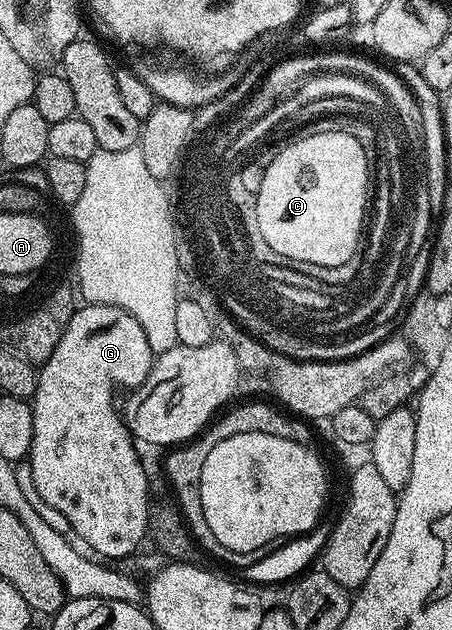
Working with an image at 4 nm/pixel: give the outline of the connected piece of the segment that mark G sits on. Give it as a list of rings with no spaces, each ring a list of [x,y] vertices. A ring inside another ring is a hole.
[[[84,303],[73,312],[52,356],[37,372],[38,380],[30,401],[35,435],[29,457],[33,486],[38,499],[46,507],[59,511],[67,519],[68,529],[75,531],[92,548],[92,553],[100,552],[95,553],[100,557],[129,555],[148,535],[148,478],[134,450],[127,425],[117,415],[117,408],[111,405],[110,396],[115,384],[126,390],[138,388],[141,382],[145,382],[152,363],[149,338],[145,330],[141,330],[137,318],[117,306]]]

